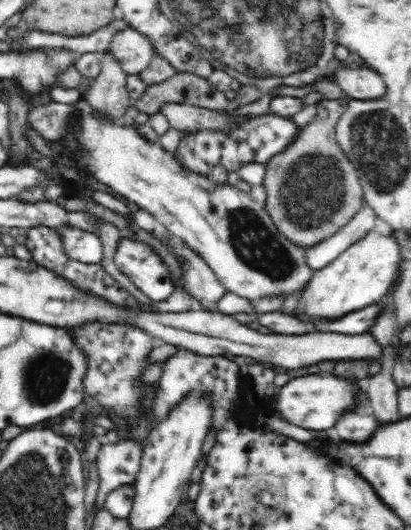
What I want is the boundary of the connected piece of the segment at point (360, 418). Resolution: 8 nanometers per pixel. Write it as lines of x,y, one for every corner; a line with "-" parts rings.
349,410
327,430
330,440
343,442
367,442
377,430
376,418
360,410

